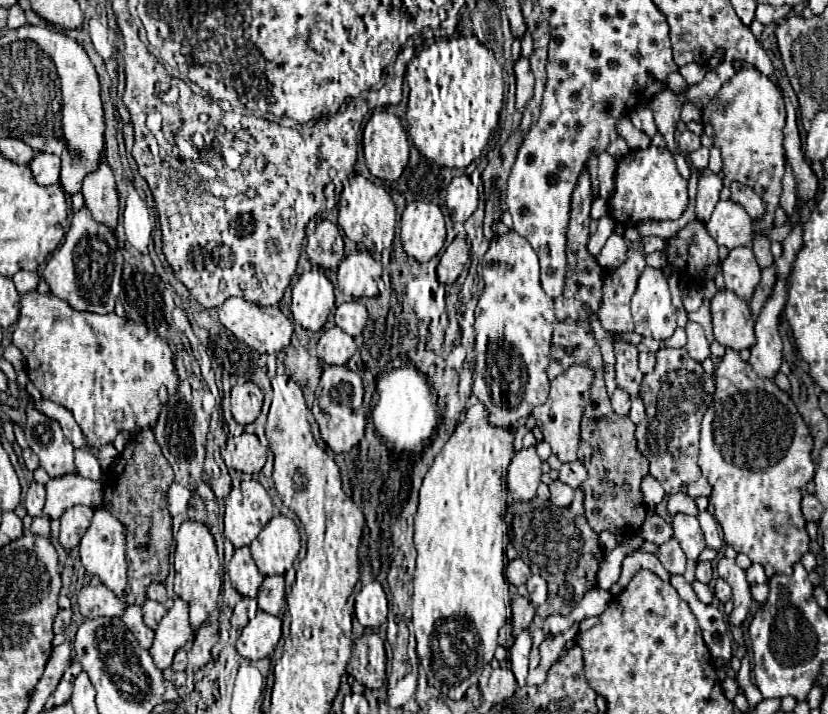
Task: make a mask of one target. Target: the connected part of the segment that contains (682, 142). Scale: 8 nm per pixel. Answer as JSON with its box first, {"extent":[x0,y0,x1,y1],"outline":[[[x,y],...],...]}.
{"extent":[677,131,701,155],"outline":[[[685,131],[685,133],[681,133],[677,145],[679,145],[681,153],[689,155],[691,151],[695,151],[695,149],[701,147],[701,141],[699,141],[699,135],[695,135],[695,133],[691,133],[691,131]]]}

